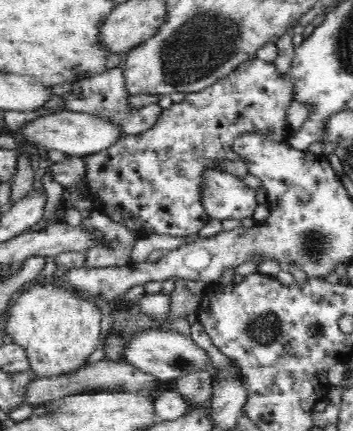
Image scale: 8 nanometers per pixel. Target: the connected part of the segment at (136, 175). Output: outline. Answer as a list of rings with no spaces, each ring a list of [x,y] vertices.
[[[260,59],[239,64],[231,74],[219,78],[199,92],[187,93],[183,102],[173,103],[171,108],[162,110],[159,120],[149,129],[134,134],[124,134],[107,150],[83,155],[87,162],[86,187],[92,200],[93,210],[106,214],[113,222],[126,226],[141,236],[167,234],[167,236],[189,236],[210,220],[203,207],[204,175],[223,160],[241,160],[233,152],[232,142],[247,131],[259,131],[278,141],[287,138],[284,121],[287,106],[293,102],[293,86],[289,74],[279,77],[271,62]]]

